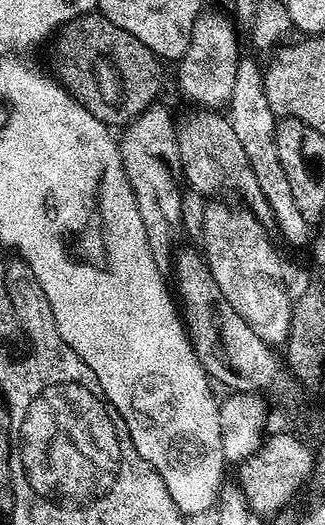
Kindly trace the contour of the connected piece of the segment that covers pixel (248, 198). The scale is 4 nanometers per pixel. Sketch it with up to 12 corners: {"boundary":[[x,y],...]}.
{"boundary":[[206,110],[176,132],[184,180],[198,195],[233,191],[272,220],[230,120]]}

